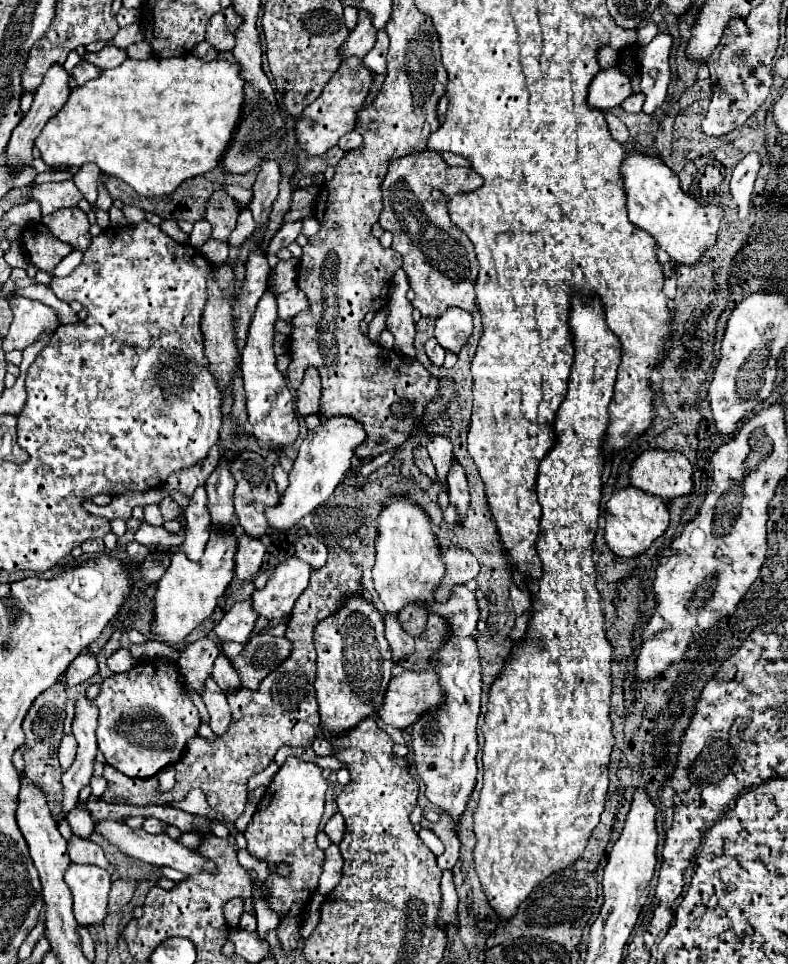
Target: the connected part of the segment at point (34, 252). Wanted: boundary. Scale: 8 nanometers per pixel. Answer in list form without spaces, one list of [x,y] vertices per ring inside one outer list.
[[[41,222],[39,224],[29,224],[23,228],[23,236],[21,236],[21,242],[31,258],[31,262],[47,272],[47,274],[53,274],[55,266],[67,256],[73,252],[73,248],[69,244],[63,244],[59,242],[57,238],[53,238],[53,234],[49,234],[47,226],[43,226]]]

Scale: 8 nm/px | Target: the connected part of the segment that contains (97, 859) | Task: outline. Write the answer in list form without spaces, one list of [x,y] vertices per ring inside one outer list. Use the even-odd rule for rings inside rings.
[[[73,834],[71,840],[69,840],[69,856],[71,856],[71,862],[97,864],[97,866],[101,866],[105,870],[111,870],[111,864],[103,856],[101,846],[97,846],[89,838],[79,838],[77,834]]]

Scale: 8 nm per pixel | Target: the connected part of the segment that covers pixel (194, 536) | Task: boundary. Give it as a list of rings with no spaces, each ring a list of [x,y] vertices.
[[[199,486],[195,490],[195,494],[191,496],[191,502],[185,510],[183,544],[169,548],[169,552],[171,554],[183,552],[191,560],[201,558],[205,544],[209,540],[209,530],[211,530],[211,518],[209,518],[209,510],[207,510],[207,490],[205,490],[205,486]]]

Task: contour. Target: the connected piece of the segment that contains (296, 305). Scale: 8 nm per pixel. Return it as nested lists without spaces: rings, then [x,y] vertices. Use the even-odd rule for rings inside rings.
[[[293,288],[283,294],[277,294],[277,306],[279,306],[279,318],[291,320],[295,314],[309,308],[309,300],[305,298],[305,294],[301,294],[299,288]]]

